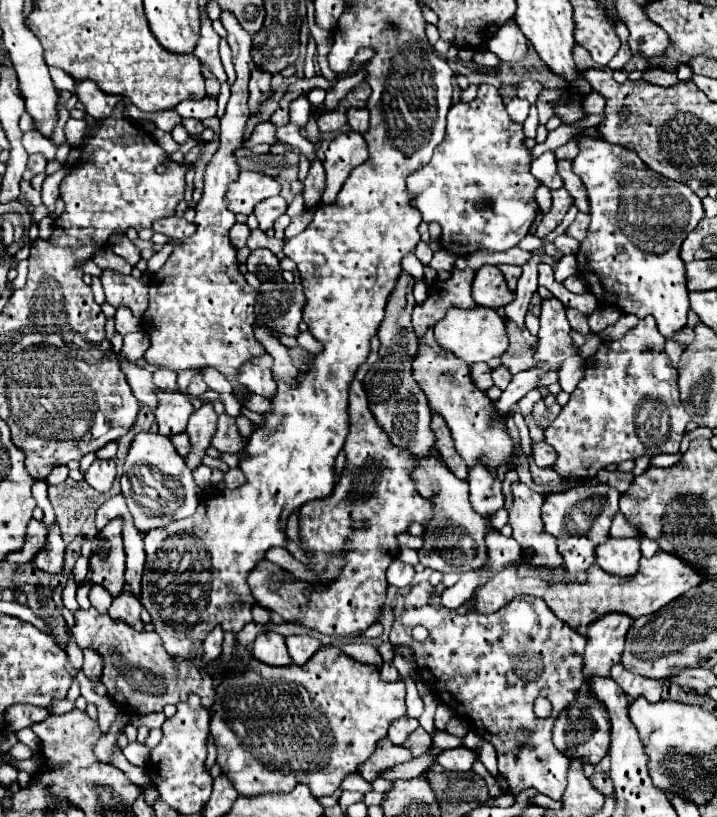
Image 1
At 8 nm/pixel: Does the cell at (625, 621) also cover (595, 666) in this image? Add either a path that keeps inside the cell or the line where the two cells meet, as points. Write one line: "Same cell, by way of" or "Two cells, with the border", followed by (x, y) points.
Same cell, by way of (616, 634)

